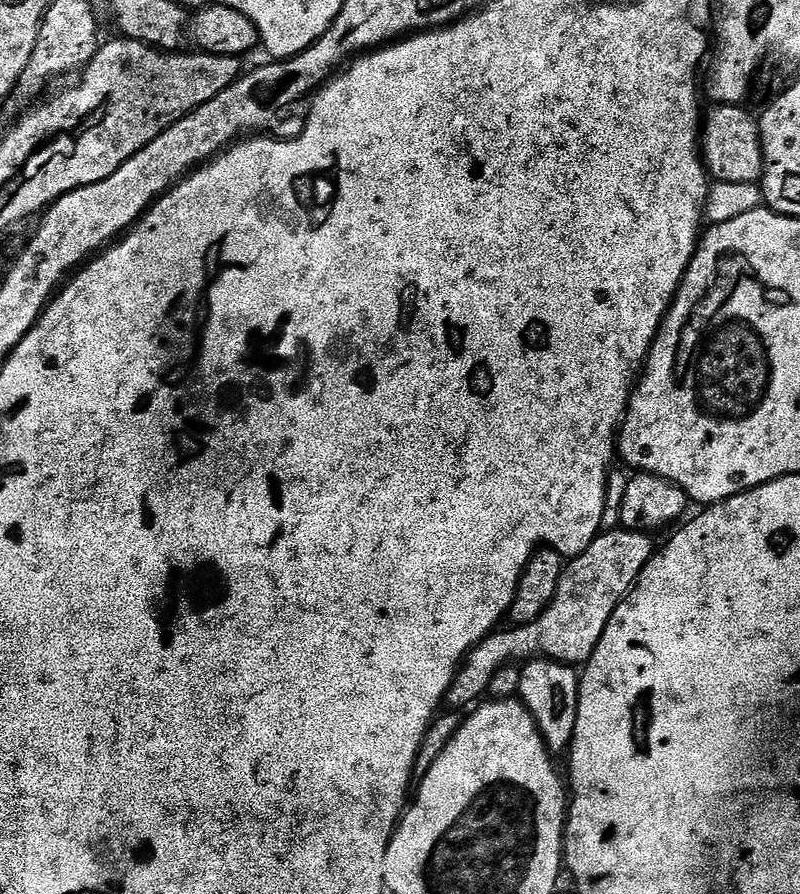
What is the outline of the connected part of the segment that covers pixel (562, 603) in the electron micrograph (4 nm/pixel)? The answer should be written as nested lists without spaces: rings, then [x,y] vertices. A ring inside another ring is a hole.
[[[623,526],[601,531],[600,535],[594,538],[594,542],[590,542],[590,546],[582,550],[582,554],[571,557],[565,563],[558,590],[554,590],[554,602],[550,602],[550,606],[538,619],[529,624],[509,627],[509,632],[493,630],[485,640],[481,640],[465,654],[448,687],[447,707],[461,710],[460,708],[467,704],[475,705],[481,699],[479,696],[483,697],[487,693],[490,678],[494,678],[494,670],[513,662],[543,658],[569,666],[587,664],[590,654],[594,654],[594,646],[598,646],[598,638],[602,638],[602,630],[606,630],[606,622],[610,622],[610,614],[614,614],[617,606],[628,596],[628,591],[634,587],[642,570],[648,565],[648,559],[654,555],[652,540],[653,537],[647,532],[632,532]]]

